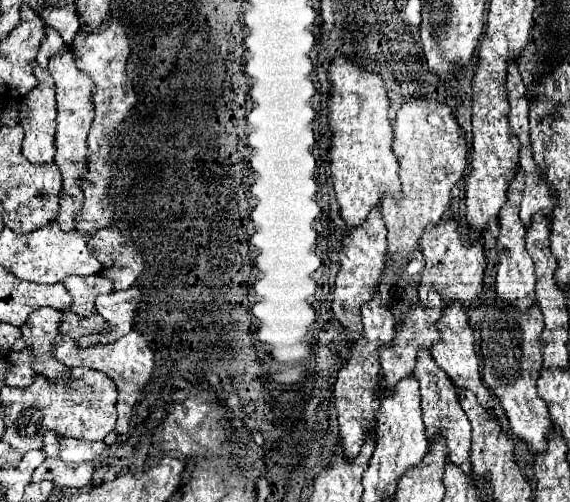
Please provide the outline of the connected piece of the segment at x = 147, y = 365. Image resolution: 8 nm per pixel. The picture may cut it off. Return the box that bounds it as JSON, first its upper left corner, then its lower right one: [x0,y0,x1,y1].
[53,331,153,435]

